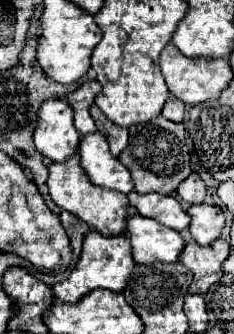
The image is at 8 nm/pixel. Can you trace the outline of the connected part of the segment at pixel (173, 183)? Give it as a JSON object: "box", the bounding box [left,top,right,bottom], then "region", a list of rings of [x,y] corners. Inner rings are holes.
{"box":[119,115,191,195],"region":[[[163,115],[143,125],[131,125],[129,145],[119,155],[119,159],[131,171],[137,193],[157,191],[163,195],[171,195],[179,187],[179,183],[191,175],[191,161],[189,161],[189,149],[185,143],[183,123],[173,123]]]}

